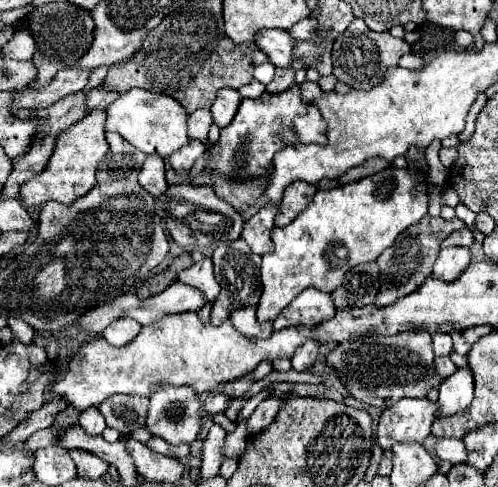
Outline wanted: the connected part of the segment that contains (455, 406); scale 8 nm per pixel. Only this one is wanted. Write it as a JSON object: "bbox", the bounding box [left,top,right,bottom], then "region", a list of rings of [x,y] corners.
{"bbox":[438,367,474,417],"region":[[[470,367],[458,369],[440,385],[440,397],[438,397],[440,417],[454,415],[466,409],[472,397],[474,397],[474,375],[470,375]]]}

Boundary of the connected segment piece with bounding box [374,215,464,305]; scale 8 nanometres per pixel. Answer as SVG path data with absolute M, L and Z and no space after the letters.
M426 215L420 223L408 227L402 235L398 235L398 239L394 241L392 247L388 247L378 259L378 267L380 267L380 291L376 295L374 305L388 305L398 301L400 297L410 295L412 291L416 291L420 287L420 283L424 283L430 275L432 275L432 265L436 263L436 257L442 249L442 241L452 233L464 227L464 221L460 221L458 217L446 221L442 217L430 217Z

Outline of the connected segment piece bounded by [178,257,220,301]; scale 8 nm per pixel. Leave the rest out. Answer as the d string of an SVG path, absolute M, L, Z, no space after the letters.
M204 257L202 261L198 261L198 263L194 263L192 267L188 267L188 269L184 269L180 275L178 275L178 279L182 281L182 283L186 283L186 285L192 285L192 287L196 287L196 289L200 289L206 297L208 297L208 301L214 301L216 297L218 297L218 293L220 293L220 285L216 283L216 279L214 279L214 269L212 269L212 259L210 257Z

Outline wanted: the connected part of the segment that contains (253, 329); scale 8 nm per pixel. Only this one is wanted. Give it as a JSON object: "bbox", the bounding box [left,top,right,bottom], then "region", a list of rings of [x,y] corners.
{"bbox":[230,307,272,339],"region":[[[242,307],[230,313],[232,325],[246,337],[256,337],[256,339],[266,339],[272,335],[272,323],[258,323],[256,321],[256,309],[254,307]]]}

